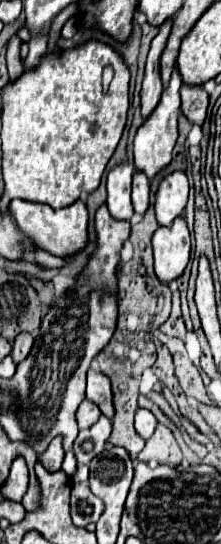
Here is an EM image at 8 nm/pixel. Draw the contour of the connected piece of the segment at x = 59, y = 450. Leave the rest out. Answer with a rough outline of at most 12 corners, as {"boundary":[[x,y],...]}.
{"boundary":[[56,436],[40,462],[48,470],[62,466],[62,436]]}

